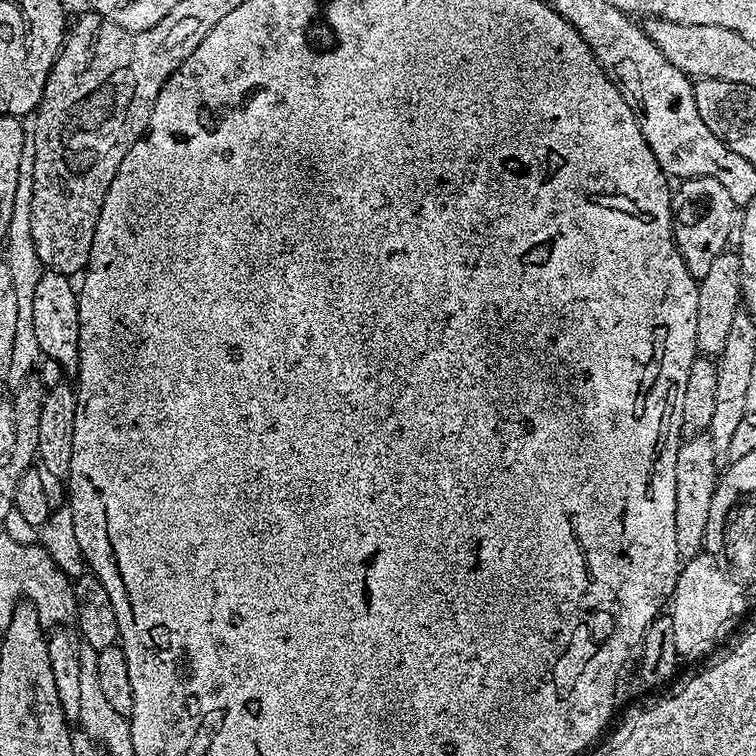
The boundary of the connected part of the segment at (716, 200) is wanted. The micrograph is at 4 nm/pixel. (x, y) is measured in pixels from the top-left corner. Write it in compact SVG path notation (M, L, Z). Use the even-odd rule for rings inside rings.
M714 178L685 180L673 191L672 240L676 244L682 262L686 264L686 270L692 276L699 278L706 275L714 258L718 258L718 254L722 254L729 247L728 235L731 232L733 235L734 232L734 212L732 216L732 211L734 211L734 205L730 194L726 194L726 190L722 190L722 186L718 186L718 182L714 182Z

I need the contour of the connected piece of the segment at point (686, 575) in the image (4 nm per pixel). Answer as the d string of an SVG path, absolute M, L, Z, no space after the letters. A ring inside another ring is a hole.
M701 554L683 561L666 615L672 622L674 646L681 661L708 656L736 627L750 604L749 597L722 571L714 557Z

